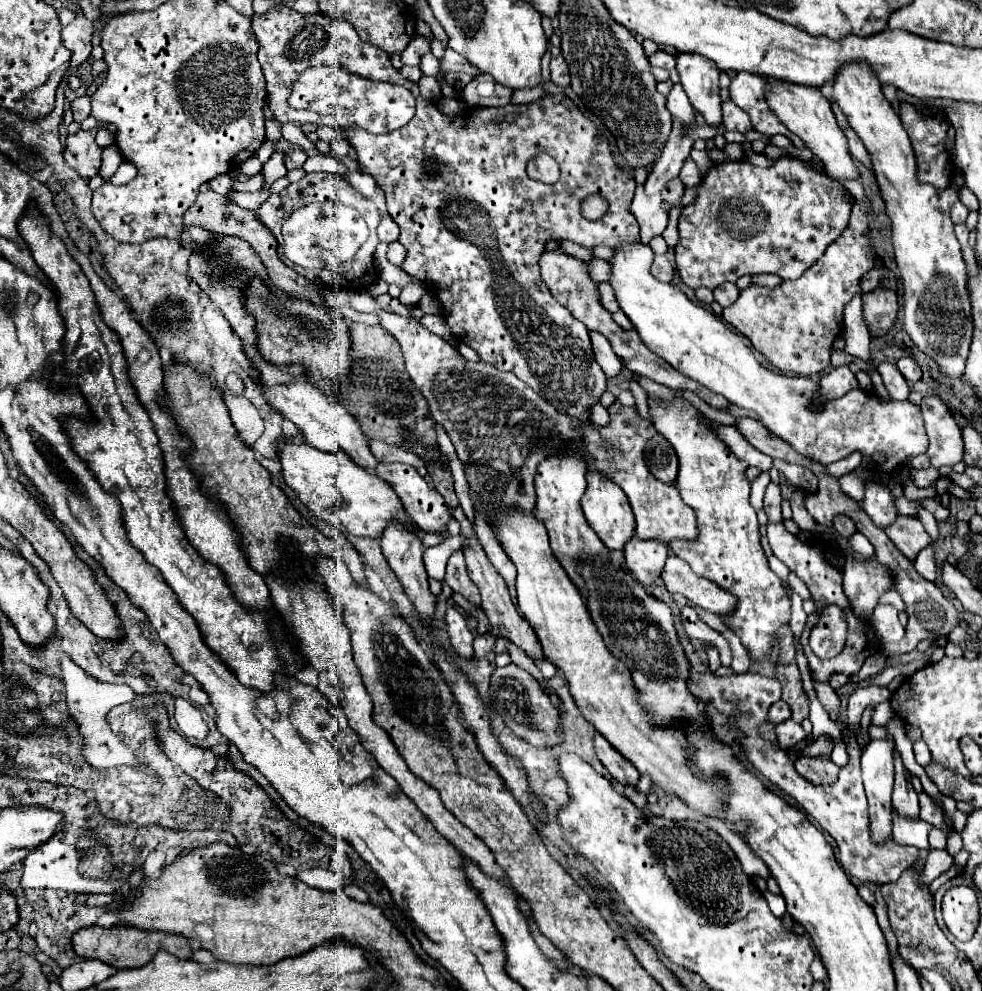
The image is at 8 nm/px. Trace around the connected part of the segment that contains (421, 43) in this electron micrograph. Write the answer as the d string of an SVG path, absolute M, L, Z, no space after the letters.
M413 37L411 43L407 45L407 51L403 51L401 61L403 61L405 65L419 65L421 57L423 57L425 53L429 53L429 51L431 51L429 41L425 41L423 37Z

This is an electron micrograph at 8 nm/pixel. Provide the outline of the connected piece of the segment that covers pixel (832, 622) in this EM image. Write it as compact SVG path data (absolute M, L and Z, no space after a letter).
M827 605L817 623L811 629L809 645L813 653L821 659L833 659L839 655L847 641L847 619L837 605Z

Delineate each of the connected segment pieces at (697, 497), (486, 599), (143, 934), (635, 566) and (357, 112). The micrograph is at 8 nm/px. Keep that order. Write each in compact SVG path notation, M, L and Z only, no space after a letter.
M639 377L639 385L649 395L647 403L653 427L673 445L679 457L675 487L681 499L695 511L699 525L697 541L687 543L677 539L669 543L669 549L677 557L685 559L697 575L715 581L719 587L737 597L737 609L733 615L723 617L723 621L740 638L751 659L761 664L769 657L775 631L789 623L791 601L781 587L781 579L769 569L759 543L761 535L757 513L749 503L751 483L745 477L749 465L747 461L737 459L719 435L699 421L703 413L687 403L681 393L675 393L673 389L667 389L647 377Z
M463 539L463 555L465 555L465 563L467 563L467 573L471 577L471 581L481 589L481 607L485 609L489 621L491 621L491 627L495 631L499 631L499 635L507 637L511 643L515 643L519 649L523 649L533 661L537 659L545 659L543 655L543 649L541 649L541 643L533 631L533 627L517 613L511 597L509 597L509 591L507 591L507 585L503 581L503 577L497 573L497 569L491 565L491 561L487 559L479 539Z
M115 925L115 927L85 927L73 935L73 947L75 953L83 959L99 959L107 965L113 965L117 969L127 969L127 967L141 967L153 959L153 955L165 947L167 953L179 957L179 959L191 959L193 949L185 937L179 935L167 935L159 931L141 931L131 925Z
M635 535L627 541L623 551L625 551L625 561L629 571L645 587L653 585L653 581L661 575L663 563L669 557L669 549L665 547L665 543L655 539L643 541Z
M331 65L331 67L309 67L303 71L295 83L293 91L287 99L289 107L293 109L307 109L315 113L335 113L345 115L349 121L353 121L357 127L369 131L369 133L391 133L411 121L415 115L415 99L411 91L405 87L383 83L383 81L371 81L361 75L351 73L345 67Z

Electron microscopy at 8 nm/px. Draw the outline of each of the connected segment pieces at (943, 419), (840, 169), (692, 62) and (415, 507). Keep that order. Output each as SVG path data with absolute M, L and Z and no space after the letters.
M923 397L921 403L925 431L929 437L927 457L933 467L953 467L963 459L963 439L949 407L939 397Z
M767 79L767 105L791 133L795 133L797 137L803 139L805 147L809 147L813 151L813 155L825 165L825 173L833 181L843 181L843 179L857 181L859 179L857 165L849 155L847 139L835 121L831 103L821 95L819 89L803 87L803 85L795 85L795 83L787 83L787 81Z
M677 55L677 71L689 103L703 115L709 127L721 125L721 97L719 97L719 69L703 55Z
M379 463L375 467L375 475L383 477L385 481L389 481L393 485L393 489L399 495L399 499L403 501L403 507L405 507L409 519L421 531L443 531L443 527L447 525L447 521L451 519L451 513L449 513L443 497L439 495L439 491L433 489L433 487L429 487L427 481L417 473L415 467L403 465L403 463Z

